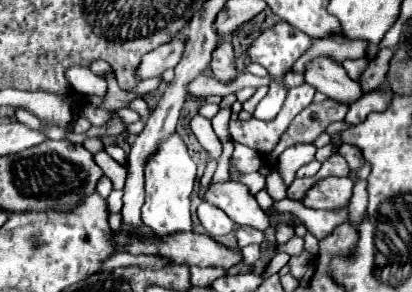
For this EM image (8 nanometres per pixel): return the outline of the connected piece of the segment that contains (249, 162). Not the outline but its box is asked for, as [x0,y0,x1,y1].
[232,140,262,172]

